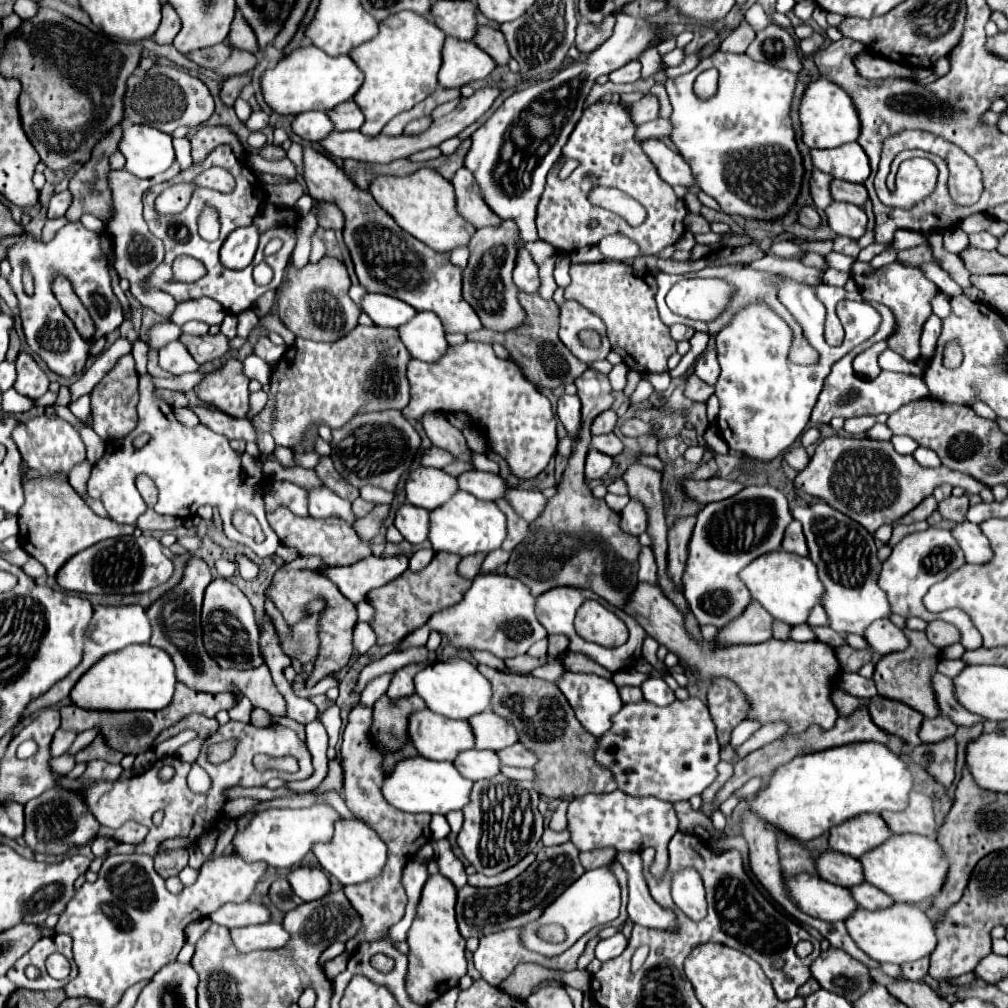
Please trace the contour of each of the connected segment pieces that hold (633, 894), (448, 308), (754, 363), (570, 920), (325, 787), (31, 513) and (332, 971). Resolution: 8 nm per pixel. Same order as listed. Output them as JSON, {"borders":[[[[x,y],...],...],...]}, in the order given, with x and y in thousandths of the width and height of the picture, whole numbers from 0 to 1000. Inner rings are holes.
{"borders":[[[[612,846],[610,850],[624,866],[624,912],[646,922],[668,922],[670,908],[648,894],[636,866],[634,846]]],[[[303,146],[301,150],[301,176],[305,189],[311,197],[332,201],[340,209],[344,217],[344,227],[340,227],[342,243],[348,251],[354,277],[366,291],[394,295],[414,309],[430,309],[438,316],[443,330],[463,332],[479,324],[469,305],[457,295],[457,267],[445,259],[445,251],[430,249],[422,241],[402,231],[364,189],[352,186],[340,168],[336,168],[320,152],[309,146]]],[[[777,277],[773,299],[795,322],[801,340],[813,350],[811,360],[795,364],[781,356],[785,326],[757,301],[737,307],[727,320],[713,330],[711,338],[711,356],[715,362],[715,372],[709,380],[709,392],[715,400],[711,426],[725,445],[731,445],[741,455],[755,459],[767,457],[777,445],[783,445],[793,436],[803,420],[805,406],[811,400],[811,392],[816,386],[824,362],[844,348],[820,342],[816,334],[818,303],[811,297],[805,283]],[[731,324],[737,326],[731,328]]],[[[606,856],[604,858],[598,858],[598,860],[592,860],[588,864],[580,864],[578,870],[574,870],[574,874],[570,874],[564,882],[561,882],[539,904],[539,910],[535,910],[535,914],[527,914],[521,920],[517,920],[519,939],[523,939],[523,941],[527,941],[527,943],[531,943],[535,947],[541,947],[541,949],[551,949],[551,947],[563,943],[572,932],[576,932],[588,920],[600,918],[600,916],[606,916],[608,912],[612,912],[614,910],[614,900],[616,900],[616,884],[614,884],[614,876],[610,874],[610,868],[606,866]],[[543,916],[559,918],[561,924],[563,924],[563,932],[559,936],[543,936],[543,934],[537,934],[531,928],[531,924],[533,924],[533,920],[543,918]]],[[[336,753],[326,755],[326,769],[322,771],[320,779],[314,785],[318,787],[318,785],[326,785],[326,783],[340,785],[340,763],[338,763],[338,755]]],[[[37,473],[23,481],[25,499],[19,505],[19,539],[21,543],[43,559],[49,572],[55,572],[61,561],[74,549],[108,533],[130,531],[128,521],[118,521],[110,515],[94,511],[80,491],[68,481],[66,473]]],[[[338,945],[336,949],[332,949],[332,951],[324,953],[324,955],[320,955],[320,963],[322,963],[324,971],[334,969],[334,967],[344,959],[344,953],[346,953],[346,947],[344,947],[344,945]]]]}

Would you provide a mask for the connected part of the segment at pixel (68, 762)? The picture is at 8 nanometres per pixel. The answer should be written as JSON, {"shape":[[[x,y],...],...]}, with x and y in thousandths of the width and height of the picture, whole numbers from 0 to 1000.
{"shape":[[[61,749],[61,751],[55,751],[51,753],[51,761],[57,765],[57,767],[68,767],[74,759],[74,753],[70,749]]]}

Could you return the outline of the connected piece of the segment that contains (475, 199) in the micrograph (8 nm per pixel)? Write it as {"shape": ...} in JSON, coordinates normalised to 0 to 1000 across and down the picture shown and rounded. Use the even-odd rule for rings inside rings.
{"shape":[[[455,168],[447,178],[447,184],[451,186],[453,207],[457,215],[461,215],[461,219],[471,223],[471,227],[483,223],[495,223],[497,217],[491,211],[487,211],[487,207],[483,207],[481,199],[475,195],[475,186],[471,178],[467,172],[463,172],[463,168]]]}

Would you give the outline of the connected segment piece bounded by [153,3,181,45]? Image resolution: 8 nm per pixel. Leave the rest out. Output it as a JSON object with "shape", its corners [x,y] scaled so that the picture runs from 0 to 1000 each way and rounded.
{"shape":[[[166,3],[166,5],[162,7],[160,25],[158,25],[158,29],[152,33],[152,41],[154,41],[156,45],[168,45],[168,43],[172,43],[174,35],[178,33],[178,29],[180,29],[178,15],[176,15],[174,9]]]}

